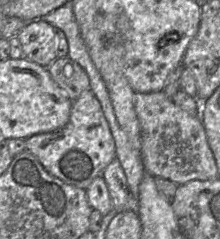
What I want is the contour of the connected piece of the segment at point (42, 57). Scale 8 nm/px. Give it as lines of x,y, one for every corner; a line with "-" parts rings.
32,20
18,34
24,58
48,67
57,57
57,30
42,20

